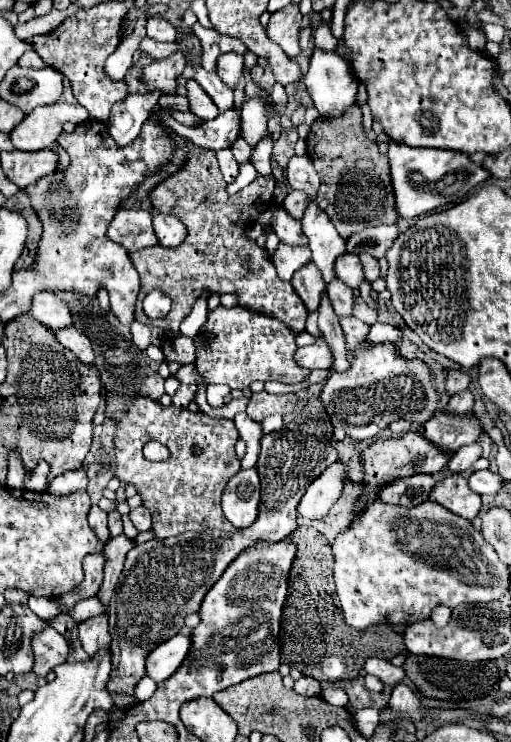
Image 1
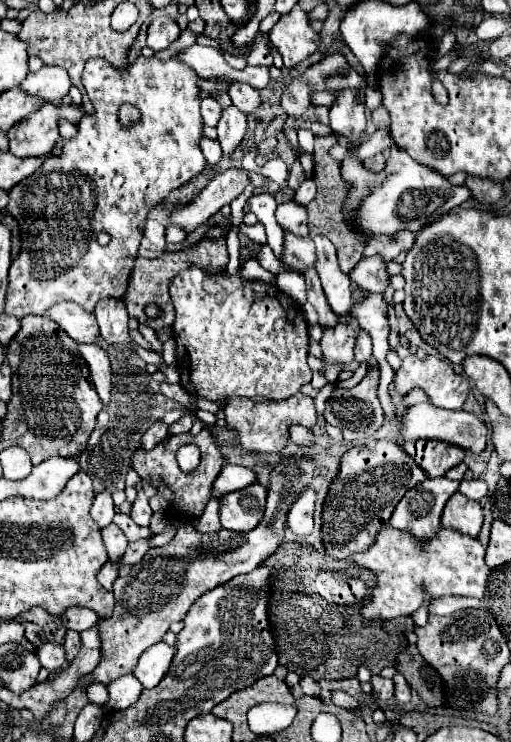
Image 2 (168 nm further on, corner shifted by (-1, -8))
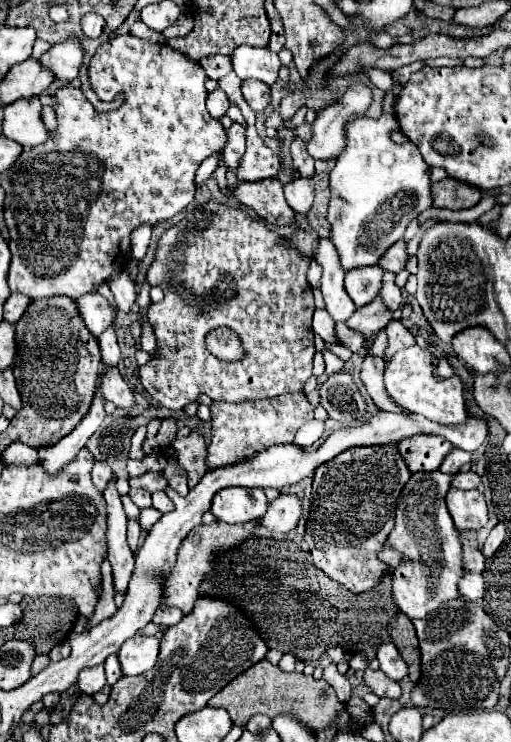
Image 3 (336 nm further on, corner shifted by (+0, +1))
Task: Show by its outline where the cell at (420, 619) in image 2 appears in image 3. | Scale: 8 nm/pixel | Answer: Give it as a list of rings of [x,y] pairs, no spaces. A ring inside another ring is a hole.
[[[415,472],[405,484],[395,512],[395,528],[387,538],[395,550],[403,552],[403,564],[393,570],[393,596],[395,604],[403,614],[423,618],[439,604],[459,598],[457,582],[461,572],[461,544],[457,538],[455,524],[445,506],[445,494],[451,488],[451,474]]]

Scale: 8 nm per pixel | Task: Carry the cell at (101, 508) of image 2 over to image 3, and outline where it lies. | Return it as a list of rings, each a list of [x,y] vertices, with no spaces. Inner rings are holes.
[[[95,462],[95,466],[93,466],[93,484],[95,484],[95,488],[103,494],[105,488],[107,488],[107,482],[111,482],[111,480],[113,480],[111,468],[107,468],[105,462]]]

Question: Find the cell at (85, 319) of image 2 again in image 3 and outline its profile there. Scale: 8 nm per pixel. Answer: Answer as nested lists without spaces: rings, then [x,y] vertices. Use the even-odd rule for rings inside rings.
[[[87,294],[81,296],[79,300],[75,300],[77,308],[79,308],[79,316],[85,322],[87,330],[93,336],[99,336],[103,330],[109,328],[109,324],[113,324],[113,316],[115,310],[109,308],[107,300],[101,294]]]

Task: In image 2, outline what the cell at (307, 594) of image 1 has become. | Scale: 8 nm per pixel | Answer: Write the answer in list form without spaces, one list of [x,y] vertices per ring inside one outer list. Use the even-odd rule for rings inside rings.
[[[280,543],[276,553],[264,563],[270,569],[270,601],[268,623],[274,637],[278,663],[300,677],[320,679],[346,679],[356,677],[360,665],[366,665],[372,673],[380,673],[384,667],[394,665],[400,645],[406,641],[396,633],[386,633],[382,621],[364,621],[360,605],[338,605],[324,601],[314,589],[312,581],[320,571],[340,571],[352,577],[364,577],[369,588],[376,585],[376,576],[368,569],[354,565],[352,561],[336,561],[318,553],[312,545]]]

